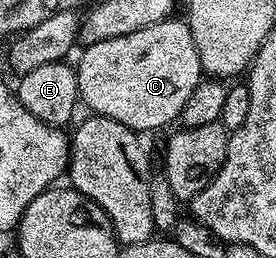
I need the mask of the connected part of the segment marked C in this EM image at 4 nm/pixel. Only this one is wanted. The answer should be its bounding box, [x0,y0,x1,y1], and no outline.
[75,16,203,132]

